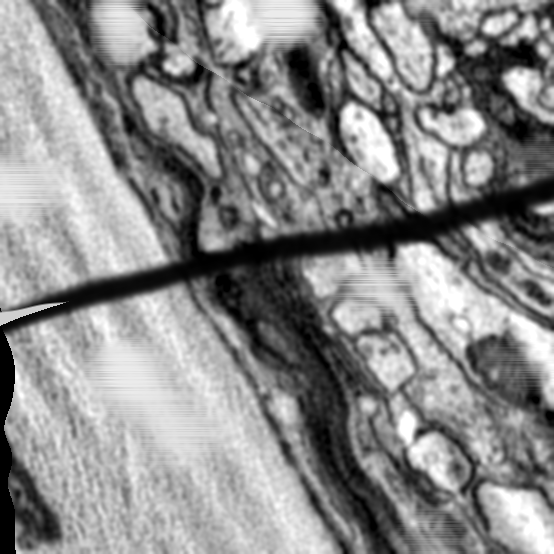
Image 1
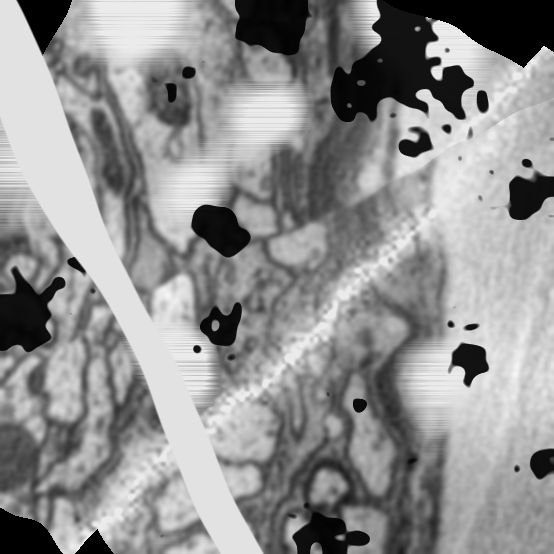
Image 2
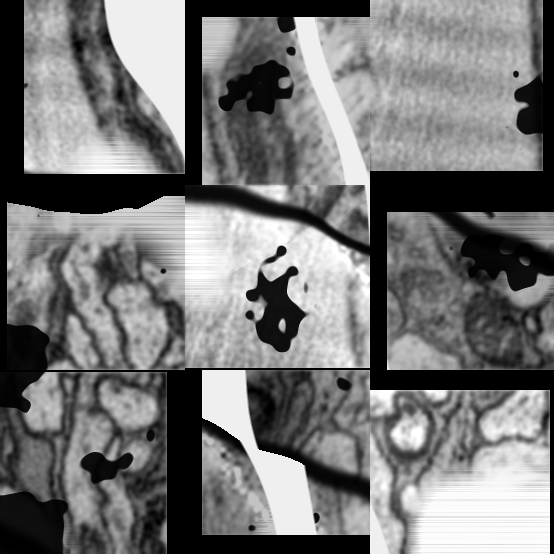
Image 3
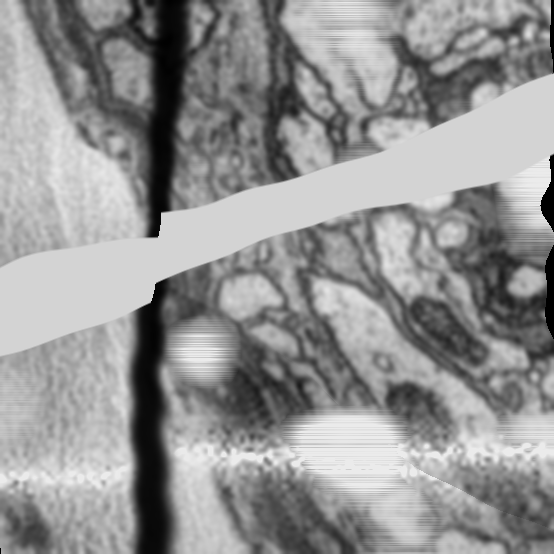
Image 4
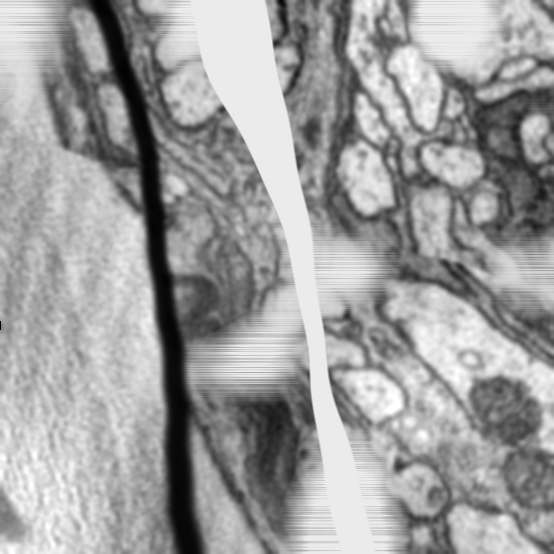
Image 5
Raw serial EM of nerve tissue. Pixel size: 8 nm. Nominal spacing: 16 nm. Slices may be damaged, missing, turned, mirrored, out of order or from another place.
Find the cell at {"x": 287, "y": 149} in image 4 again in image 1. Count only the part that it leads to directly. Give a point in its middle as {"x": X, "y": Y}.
{"x": 373, "y": 150}

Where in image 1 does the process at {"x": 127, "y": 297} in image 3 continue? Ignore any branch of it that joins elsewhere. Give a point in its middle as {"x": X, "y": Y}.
{"x": 407, "y": 41}

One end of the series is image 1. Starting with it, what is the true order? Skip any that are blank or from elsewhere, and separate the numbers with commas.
1, 2, 3, 5, 4

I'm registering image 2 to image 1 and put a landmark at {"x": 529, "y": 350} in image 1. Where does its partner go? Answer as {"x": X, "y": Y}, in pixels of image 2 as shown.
{"x": 138, "y": 85}

